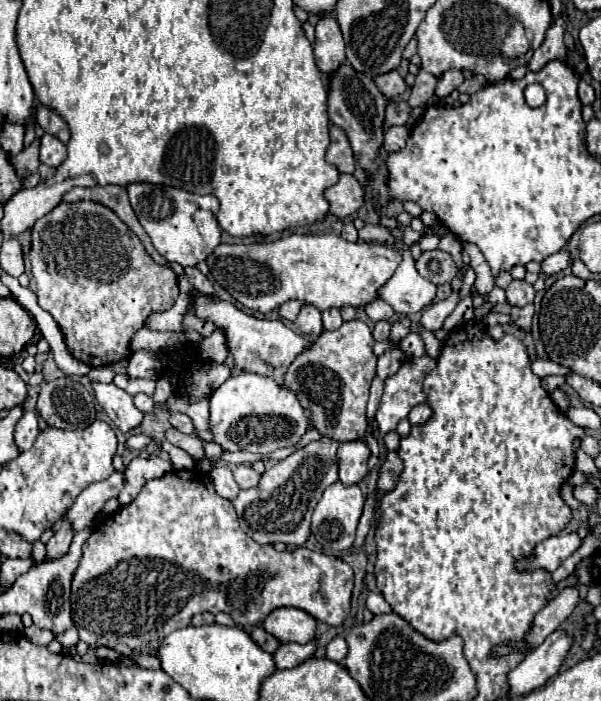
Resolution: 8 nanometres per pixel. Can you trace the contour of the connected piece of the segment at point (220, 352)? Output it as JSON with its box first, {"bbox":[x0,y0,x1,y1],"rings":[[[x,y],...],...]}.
{"bbox":[202,331,228,363],"rings":[[[214,331],[212,335],[204,337],[202,341],[202,359],[208,363],[224,363],[224,359],[228,357],[228,347],[224,343],[224,335],[222,331]]]}

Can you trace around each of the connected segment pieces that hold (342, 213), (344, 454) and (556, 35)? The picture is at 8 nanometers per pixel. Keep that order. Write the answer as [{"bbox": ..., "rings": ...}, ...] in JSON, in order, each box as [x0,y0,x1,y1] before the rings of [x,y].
[{"bbox":[324,175,366,219],"rings":[[[340,175],[340,181],[324,195],[330,201],[330,213],[340,219],[358,211],[366,201],[366,193],[354,175]]]},{"bbox":[336,441,370,485],"rings":[[[364,441],[340,443],[336,457],[338,457],[338,475],[344,485],[360,483],[368,473],[370,449]]]},{"bbox":[528,15,566,71],"rings":[[[554,15],[552,25],[546,31],[544,43],[534,51],[528,69],[530,71],[540,71],[544,63],[552,59],[564,59],[566,57],[566,45],[564,45],[564,33],[566,33],[566,21],[562,15]]]}]

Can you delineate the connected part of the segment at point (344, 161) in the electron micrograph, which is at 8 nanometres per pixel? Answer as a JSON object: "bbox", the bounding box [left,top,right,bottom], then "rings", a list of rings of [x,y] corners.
{"bbox":[326,125,354,173],"rings":[[[336,125],[330,127],[330,147],[326,151],[326,159],[328,159],[328,163],[336,165],[342,173],[354,173],[352,147],[348,143],[346,133]]]}

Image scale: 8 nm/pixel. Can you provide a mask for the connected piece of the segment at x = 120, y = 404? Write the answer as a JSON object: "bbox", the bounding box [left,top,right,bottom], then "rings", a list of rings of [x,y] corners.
{"bbox":[92,381,144,433],"rings":[[[92,381],[92,389],[96,395],[96,401],[106,411],[106,415],[116,423],[120,431],[126,433],[142,423],[144,413],[136,409],[136,405],[132,403],[132,395],[128,395],[114,383]]]}

